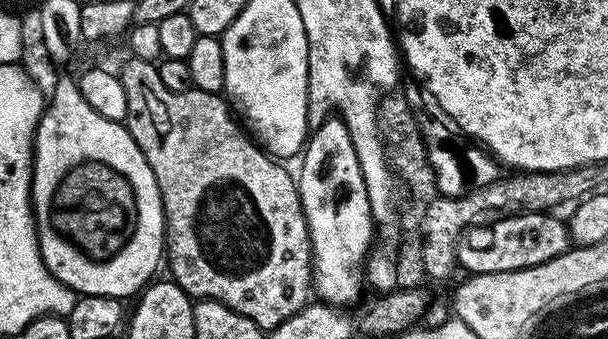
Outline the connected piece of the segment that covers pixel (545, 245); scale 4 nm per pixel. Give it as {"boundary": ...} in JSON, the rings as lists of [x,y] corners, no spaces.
{"boundary":[[[545,212],[507,215],[511,214],[502,215],[502,220],[497,220],[494,224],[478,223],[476,226],[466,227],[457,238],[456,263],[465,266],[472,274],[519,271],[521,268],[539,266],[571,248],[569,229],[562,217],[560,220]]]}

